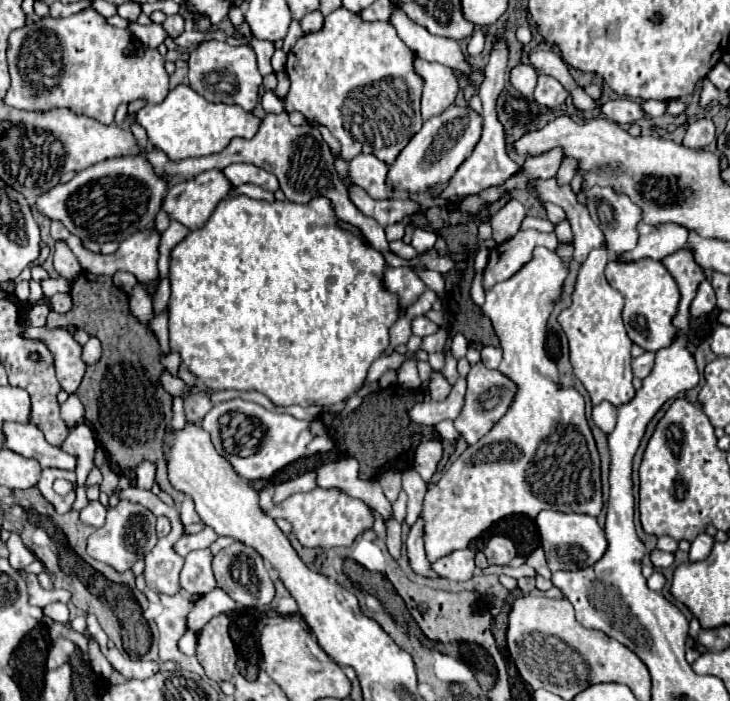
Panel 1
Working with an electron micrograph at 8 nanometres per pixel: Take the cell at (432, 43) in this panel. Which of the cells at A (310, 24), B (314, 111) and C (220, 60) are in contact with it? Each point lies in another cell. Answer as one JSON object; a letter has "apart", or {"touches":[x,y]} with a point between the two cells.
{"A":"apart","B":{"touches":[401,38]},"C":"apart"}

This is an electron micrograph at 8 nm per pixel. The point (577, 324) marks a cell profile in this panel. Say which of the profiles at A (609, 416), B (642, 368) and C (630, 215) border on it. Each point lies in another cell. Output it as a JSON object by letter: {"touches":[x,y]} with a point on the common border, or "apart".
{"A":{"touches":[606,401]},"B":{"touches":[631,367]},"C":{"touches":[609,251]}}

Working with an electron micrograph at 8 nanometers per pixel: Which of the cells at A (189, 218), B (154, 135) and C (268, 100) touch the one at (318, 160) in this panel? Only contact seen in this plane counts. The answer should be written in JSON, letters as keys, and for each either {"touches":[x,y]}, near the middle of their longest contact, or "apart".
{"A":{"touches":[196,175]},"B":{"touches":[209,154]},"C":{"touches":[275,113]}}

